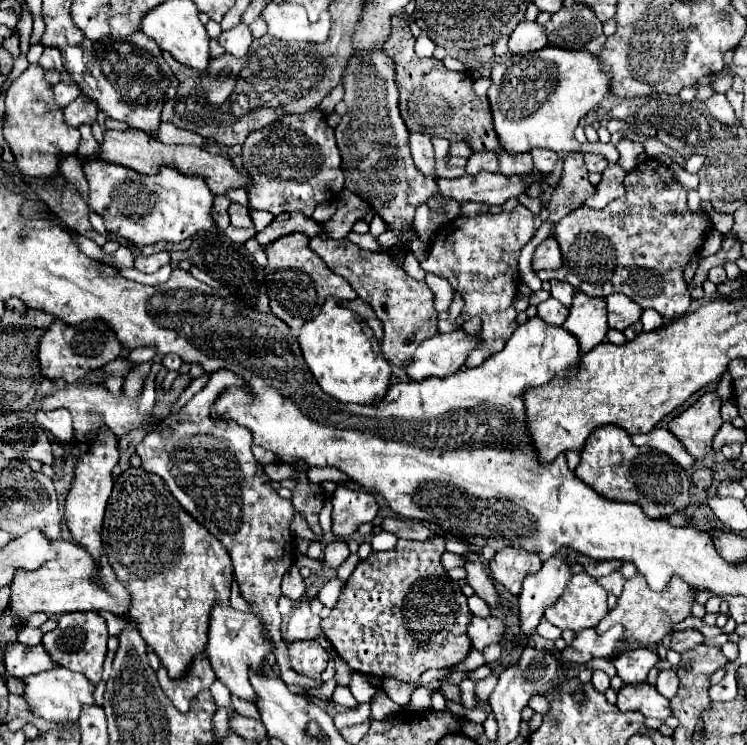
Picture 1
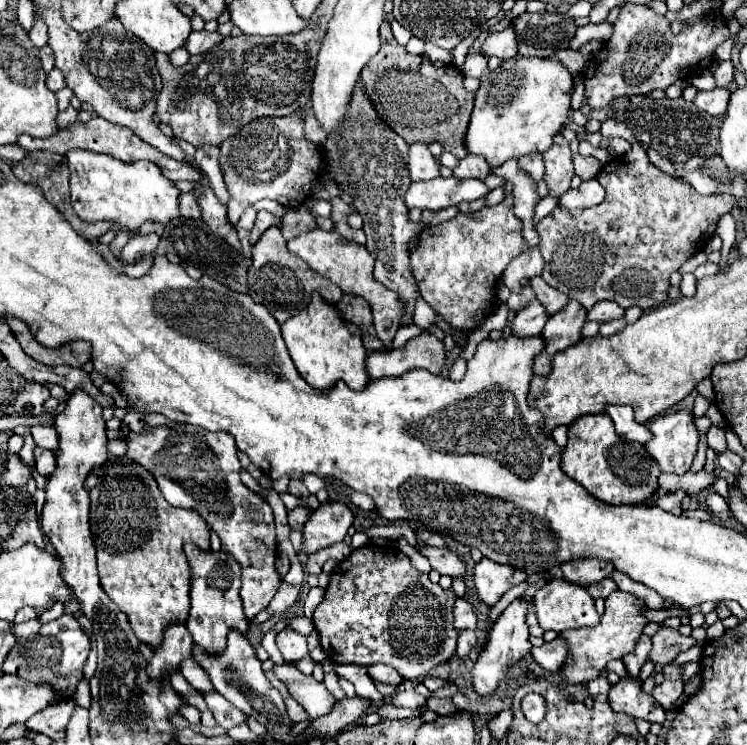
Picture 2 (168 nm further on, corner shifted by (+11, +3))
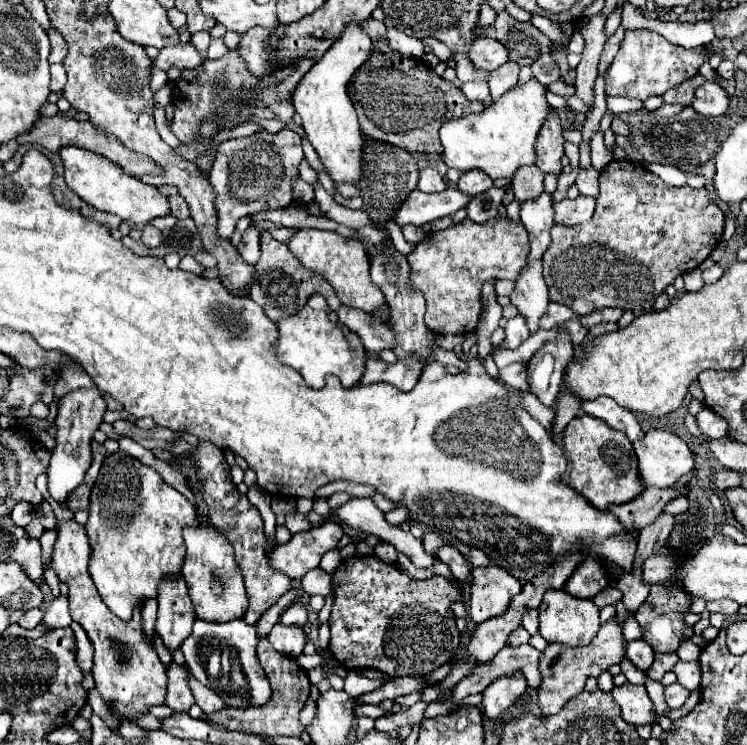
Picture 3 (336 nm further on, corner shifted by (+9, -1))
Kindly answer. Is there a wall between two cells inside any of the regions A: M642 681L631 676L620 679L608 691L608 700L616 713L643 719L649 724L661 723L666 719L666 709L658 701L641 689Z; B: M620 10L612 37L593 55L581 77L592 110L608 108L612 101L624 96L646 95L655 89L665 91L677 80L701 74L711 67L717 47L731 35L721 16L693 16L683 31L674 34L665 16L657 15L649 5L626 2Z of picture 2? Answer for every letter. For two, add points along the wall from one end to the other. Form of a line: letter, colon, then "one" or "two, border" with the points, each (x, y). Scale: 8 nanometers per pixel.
A: one
B: one

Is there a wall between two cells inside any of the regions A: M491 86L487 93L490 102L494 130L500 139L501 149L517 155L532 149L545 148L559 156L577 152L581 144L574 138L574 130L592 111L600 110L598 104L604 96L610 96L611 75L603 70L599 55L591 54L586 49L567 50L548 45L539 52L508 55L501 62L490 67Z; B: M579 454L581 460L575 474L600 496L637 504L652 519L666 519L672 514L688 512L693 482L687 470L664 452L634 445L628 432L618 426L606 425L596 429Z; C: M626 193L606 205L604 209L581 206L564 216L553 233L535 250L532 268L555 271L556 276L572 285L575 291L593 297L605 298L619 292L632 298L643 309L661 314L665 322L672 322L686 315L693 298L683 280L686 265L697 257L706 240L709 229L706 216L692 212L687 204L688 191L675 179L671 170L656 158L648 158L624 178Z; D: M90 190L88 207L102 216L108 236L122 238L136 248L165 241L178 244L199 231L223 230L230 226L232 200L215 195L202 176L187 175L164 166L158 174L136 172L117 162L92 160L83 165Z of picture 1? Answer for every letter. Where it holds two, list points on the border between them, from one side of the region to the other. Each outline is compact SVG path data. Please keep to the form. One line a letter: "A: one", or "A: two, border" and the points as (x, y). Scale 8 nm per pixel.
A: one
B: one
C: two, border (553, 233), (559, 245), (562, 260), (561, 266), (555, 271)
D: two, border (215, 195), (211, 207), (211, 216), (217, 228)

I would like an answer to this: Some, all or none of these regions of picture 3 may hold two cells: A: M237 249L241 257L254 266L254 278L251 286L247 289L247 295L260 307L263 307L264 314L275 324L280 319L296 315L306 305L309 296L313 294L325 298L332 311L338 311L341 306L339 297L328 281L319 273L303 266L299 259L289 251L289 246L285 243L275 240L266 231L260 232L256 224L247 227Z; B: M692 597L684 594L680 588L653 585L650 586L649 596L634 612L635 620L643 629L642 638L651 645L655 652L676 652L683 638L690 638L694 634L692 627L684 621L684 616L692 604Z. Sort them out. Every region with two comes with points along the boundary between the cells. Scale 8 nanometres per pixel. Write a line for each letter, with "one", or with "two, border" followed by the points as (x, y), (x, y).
A: two, border (261, 232), (259, 235), (260, 255), (255, 265)
B: one

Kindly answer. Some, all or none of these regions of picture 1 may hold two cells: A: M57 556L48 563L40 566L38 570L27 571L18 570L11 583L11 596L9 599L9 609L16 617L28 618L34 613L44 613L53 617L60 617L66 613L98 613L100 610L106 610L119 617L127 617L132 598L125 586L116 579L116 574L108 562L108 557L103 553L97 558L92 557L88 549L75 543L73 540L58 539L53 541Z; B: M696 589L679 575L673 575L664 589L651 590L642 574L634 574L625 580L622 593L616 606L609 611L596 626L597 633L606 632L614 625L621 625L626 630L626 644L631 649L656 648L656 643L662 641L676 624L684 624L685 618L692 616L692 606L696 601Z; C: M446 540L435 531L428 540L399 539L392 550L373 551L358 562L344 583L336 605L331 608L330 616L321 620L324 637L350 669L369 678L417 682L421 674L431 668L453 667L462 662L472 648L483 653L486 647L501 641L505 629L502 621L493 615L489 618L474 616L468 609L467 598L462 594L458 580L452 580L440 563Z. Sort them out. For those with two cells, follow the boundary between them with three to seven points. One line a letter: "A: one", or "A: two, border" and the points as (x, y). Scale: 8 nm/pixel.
A: one
B: one
C: two, border (473, 615), (466, 631), (469, 642), (473, 647)

